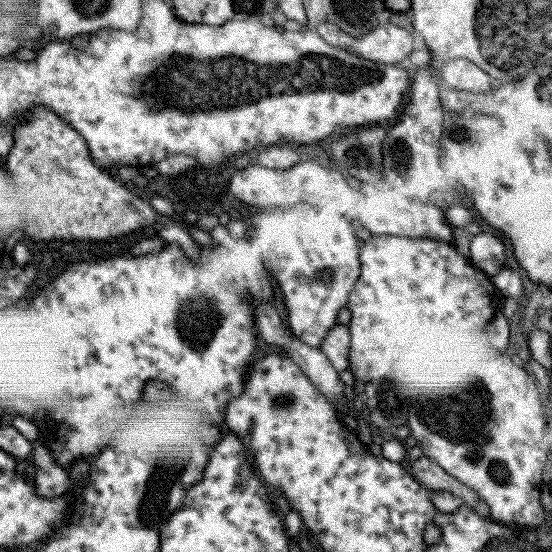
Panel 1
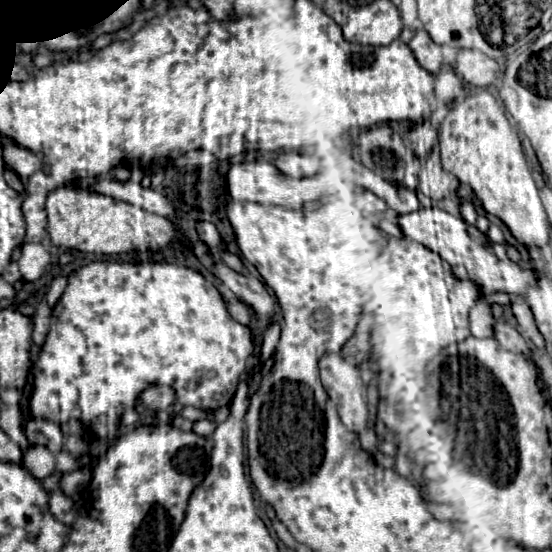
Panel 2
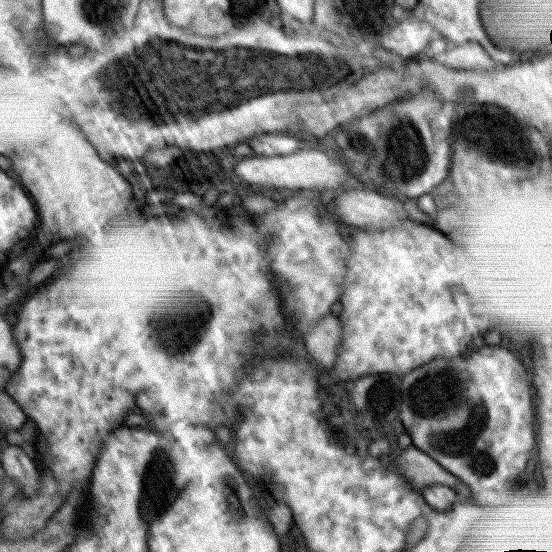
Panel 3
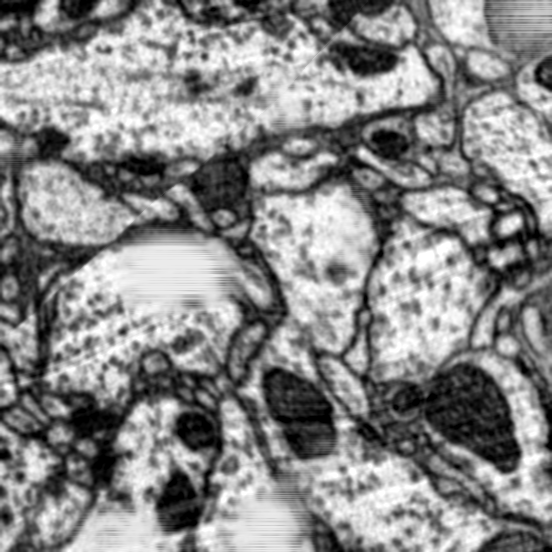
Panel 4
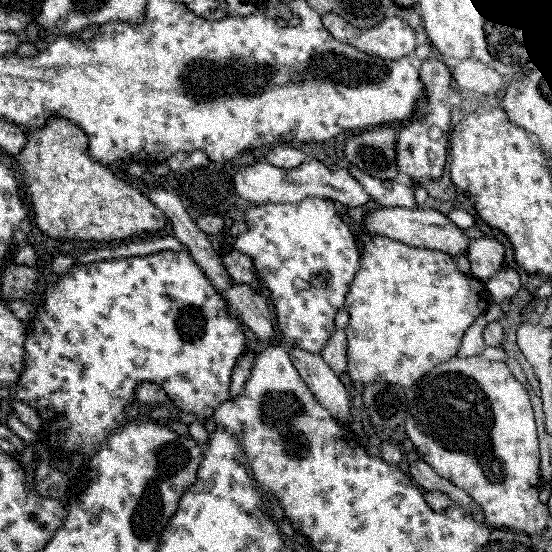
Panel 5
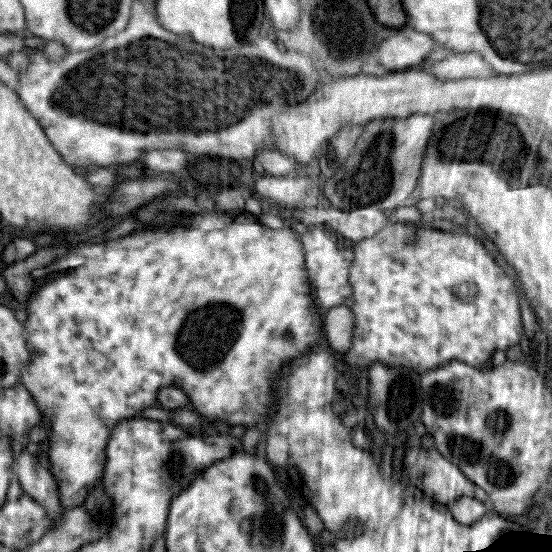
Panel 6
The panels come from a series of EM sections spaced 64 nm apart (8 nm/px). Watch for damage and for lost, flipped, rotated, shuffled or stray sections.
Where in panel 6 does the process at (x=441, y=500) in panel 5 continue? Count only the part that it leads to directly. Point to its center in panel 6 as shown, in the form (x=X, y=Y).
(x=468, y=512)

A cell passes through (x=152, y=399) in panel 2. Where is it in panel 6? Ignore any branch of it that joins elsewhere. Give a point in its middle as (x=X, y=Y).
(x=172, y=398)

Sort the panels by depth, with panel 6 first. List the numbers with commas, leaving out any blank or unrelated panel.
6, 3, 1, 5, 4, 2

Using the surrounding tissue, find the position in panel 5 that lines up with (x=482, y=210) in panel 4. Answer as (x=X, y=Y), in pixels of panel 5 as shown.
(x=466, y=237)

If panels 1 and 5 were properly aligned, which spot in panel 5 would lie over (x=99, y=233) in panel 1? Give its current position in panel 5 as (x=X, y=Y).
(x=105, y=230)

